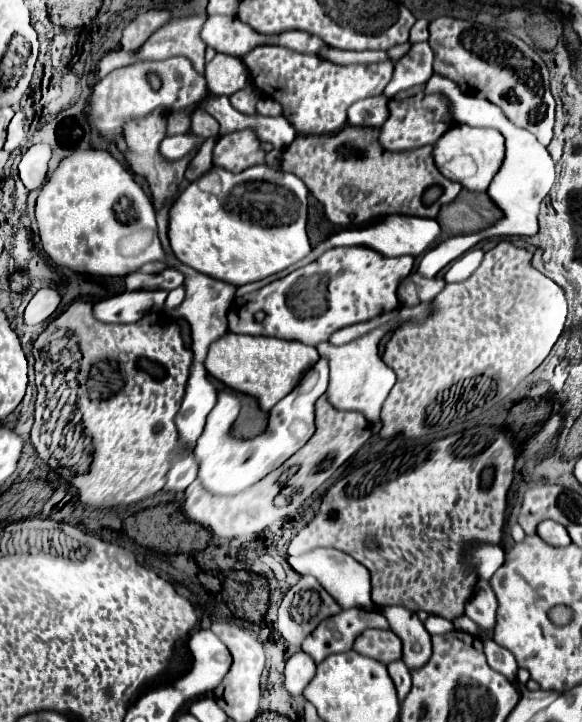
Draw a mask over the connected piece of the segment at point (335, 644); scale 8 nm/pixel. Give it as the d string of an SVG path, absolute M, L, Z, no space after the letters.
M344 609L342 613L326 619L308 635L302 643L302 651L316 663L322 663L328 655L344 653L352 649L354 639L366 629L386 629L388 621L378 611Z

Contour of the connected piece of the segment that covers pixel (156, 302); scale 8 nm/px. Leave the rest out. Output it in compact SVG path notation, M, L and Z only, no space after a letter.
M124 291L94 303L94 317L104 323L134 323L146 311L162 309L166 291Z

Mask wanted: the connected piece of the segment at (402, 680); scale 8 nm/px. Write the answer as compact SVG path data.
M402 659L392 661L392 663L388 665L388 673L390 673L390 677L392 677L394 685L396 685L398 701L402 703L404 697L408 695L408 691L410 691L410 673L408 673L408 669L404 667Z

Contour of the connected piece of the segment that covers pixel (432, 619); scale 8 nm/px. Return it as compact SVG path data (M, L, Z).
M429 615L428 619L424 621L424 626L431 635L448 633L454 629L452 621L438 617L438 615Z

